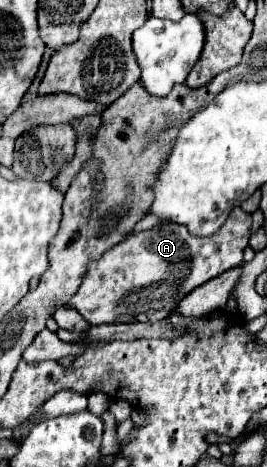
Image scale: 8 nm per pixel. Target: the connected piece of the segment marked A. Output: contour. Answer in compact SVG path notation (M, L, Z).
M234 207L226 223L210 237L194 237L178 223L160 223L154 229L134 233L124 243L108 249L98 261L90 263L88 277L70 299L70 305L90 325L116 323L120 317L122 323L166 319L192 289L242 263L251 225L251 214Z

